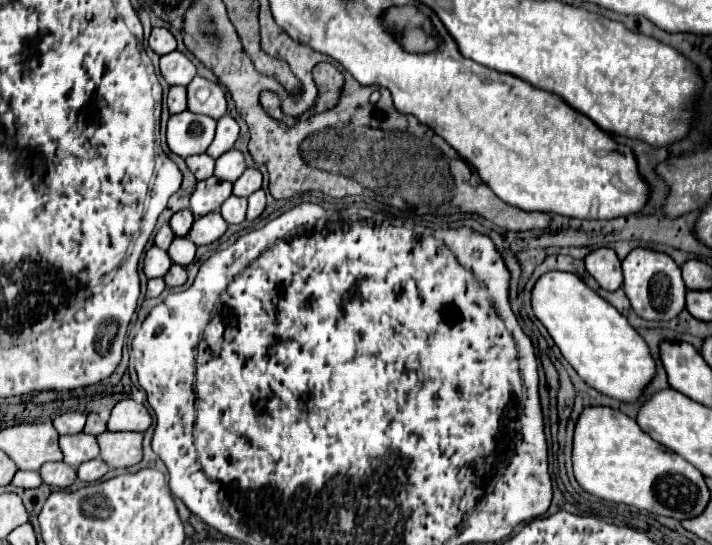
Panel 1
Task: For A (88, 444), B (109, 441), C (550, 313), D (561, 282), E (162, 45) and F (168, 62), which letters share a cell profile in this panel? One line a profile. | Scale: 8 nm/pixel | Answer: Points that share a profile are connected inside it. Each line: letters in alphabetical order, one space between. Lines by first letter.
A
B
C D
E
F

